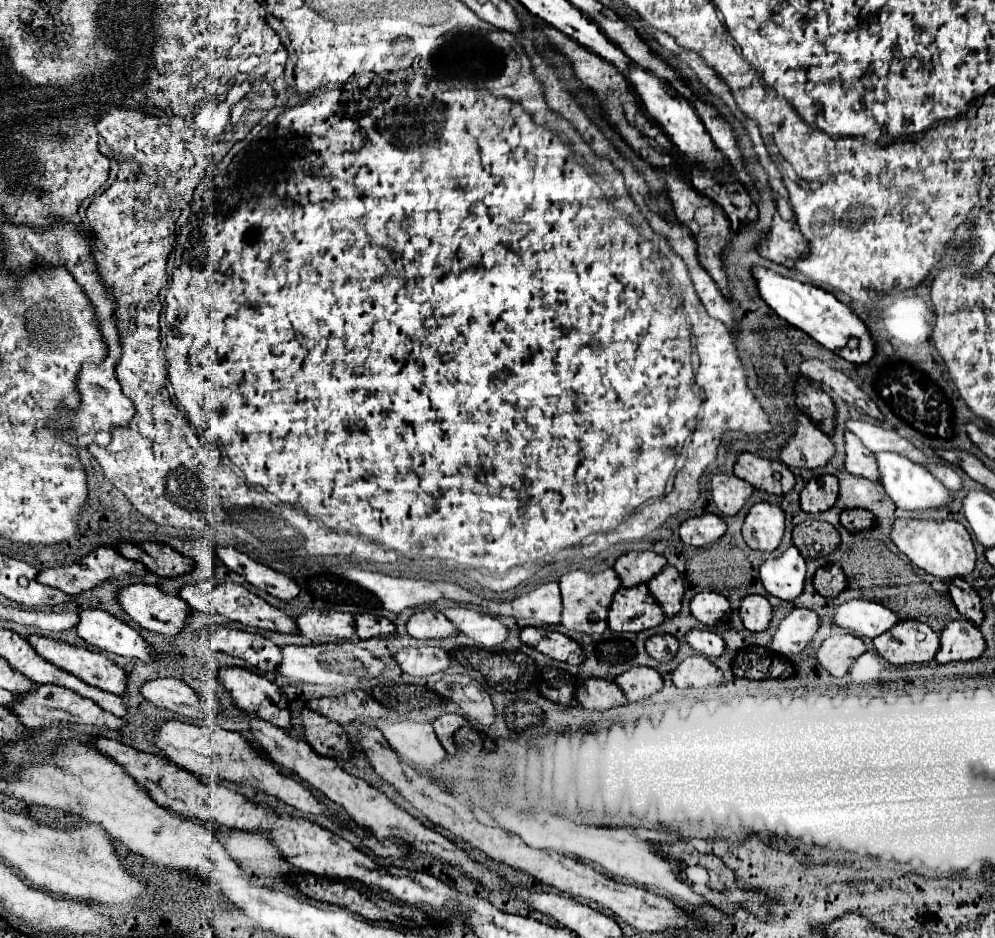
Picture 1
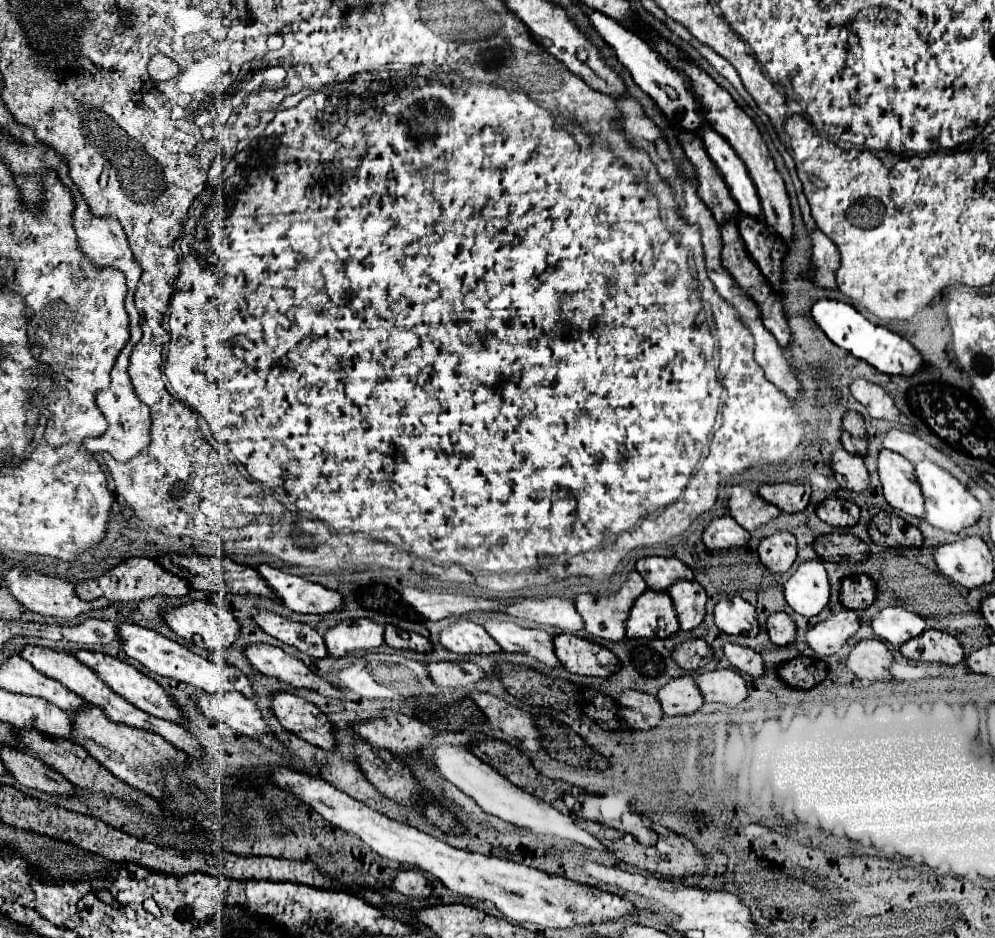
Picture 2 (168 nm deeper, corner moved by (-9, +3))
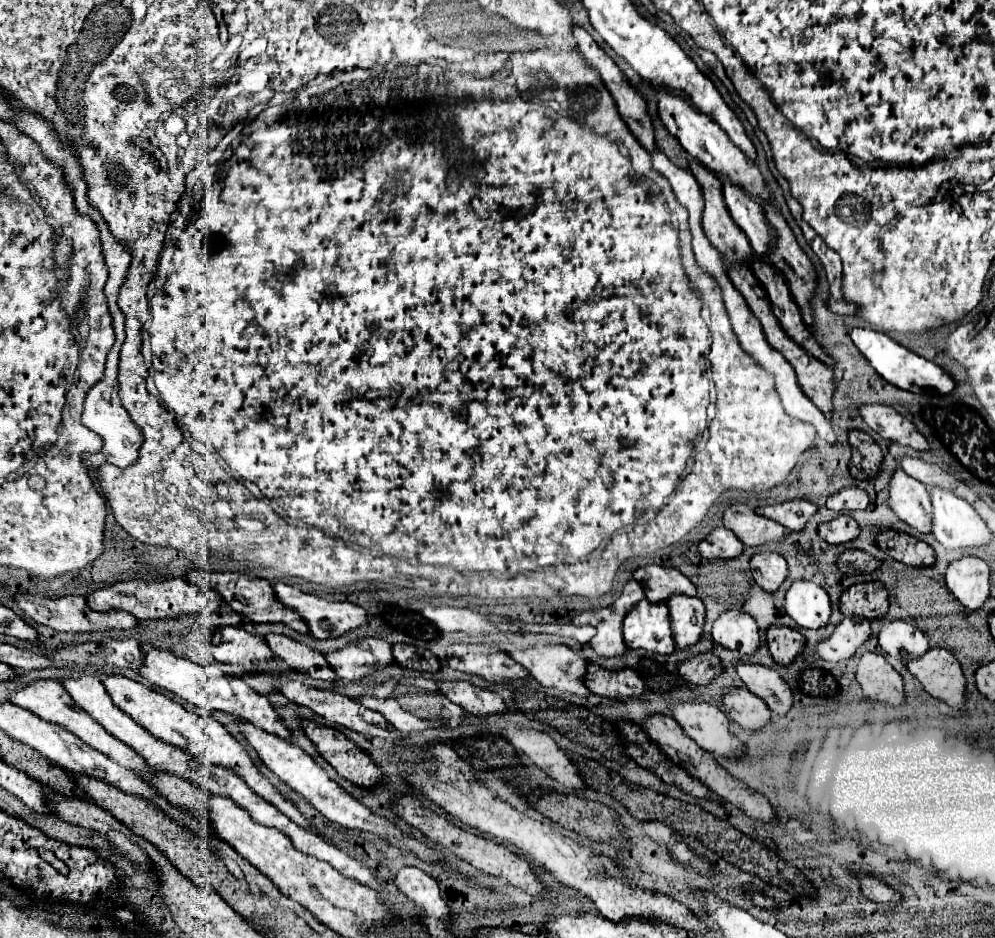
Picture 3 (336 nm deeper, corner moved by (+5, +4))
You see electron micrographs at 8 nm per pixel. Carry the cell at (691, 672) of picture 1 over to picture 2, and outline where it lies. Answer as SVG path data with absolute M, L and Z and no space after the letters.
M716 670L696 676L696 680L708 702L720 702L734 708L748 698L746 682L736 670Z

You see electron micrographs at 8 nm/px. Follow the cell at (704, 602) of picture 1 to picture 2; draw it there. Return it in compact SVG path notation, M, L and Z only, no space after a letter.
M734 596L730 600L720 602L714 610L714 620L722 632L732 634L732 636L738 636L738 634L748 630L748 636L754 638L760 632L756 608L748 602L744 602L744 598L740 598L740 596Z

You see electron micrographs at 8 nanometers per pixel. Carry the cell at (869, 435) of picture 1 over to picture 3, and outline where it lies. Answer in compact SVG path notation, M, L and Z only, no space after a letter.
M904 455L902 461L900 461L900 465L902 465L902 469L904 469L910 477L922 481L924 485L940 485L940 487L944 487L944 489L960 495L960 497L966 499L968 503L978 501L978 495L976 495L966 483L958 481L956 477L952 477L950 473L946 473L944 469L940 469L940 465L936 465L936 463L928 463L928 461L920 459L920 457Z

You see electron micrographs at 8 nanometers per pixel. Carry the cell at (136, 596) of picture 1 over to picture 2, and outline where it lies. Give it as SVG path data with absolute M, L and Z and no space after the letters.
M210 602L168 608L164 618L178 636L206 650L226 650L240 638L240 624L234 614L218 610Z

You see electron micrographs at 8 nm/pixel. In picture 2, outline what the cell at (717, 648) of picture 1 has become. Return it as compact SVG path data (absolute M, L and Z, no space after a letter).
M726 644L724 646L724 654L732 662L732 666L736 666L738 670L742 670L742 672L754 676L754 678L764 676L764 670L766 670L764 668L764 660L752 648L738 646L738 644Z

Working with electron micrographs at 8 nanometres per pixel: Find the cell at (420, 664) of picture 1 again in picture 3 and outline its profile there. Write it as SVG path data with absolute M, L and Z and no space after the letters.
M438 681L442 695L446 695L452 703L460 705L462 709L474 715L490 715L490 713L504 713L504 701L498 693L476 687L470 681Z

